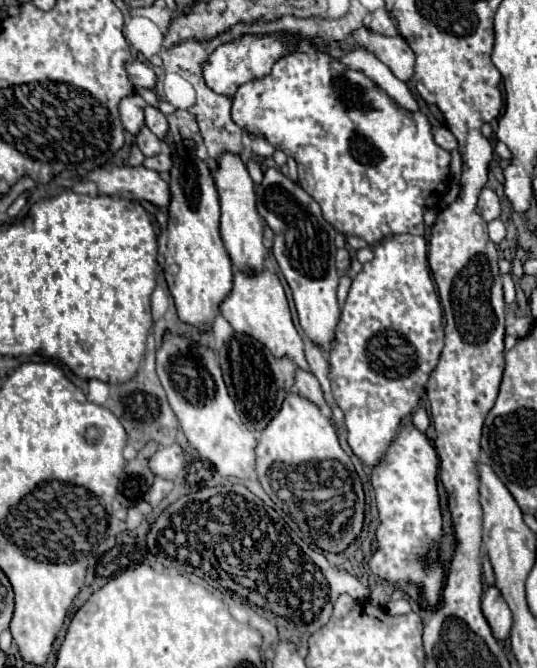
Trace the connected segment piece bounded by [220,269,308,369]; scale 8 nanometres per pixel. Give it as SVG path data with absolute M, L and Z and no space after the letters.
M234 269L232 291L220 303L220 313L230 321L234 331L246 333L246 335L258 339L272 351L272 355L276 355L276 357L288 355L292 361L296 361L298 367L308 369L308 363L306 363L304 351L302 351L302 337L292 323L284 287L272 271L262 269L258 273L244 273L240 269Z

